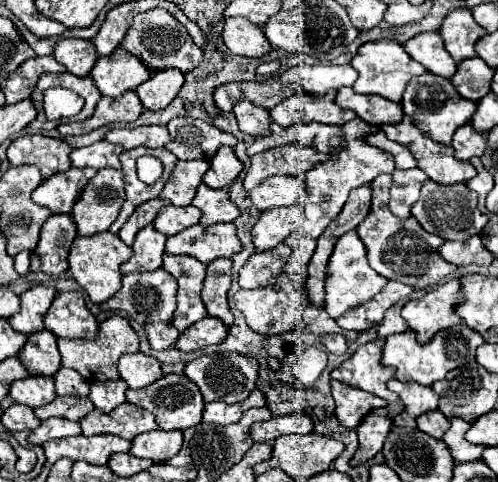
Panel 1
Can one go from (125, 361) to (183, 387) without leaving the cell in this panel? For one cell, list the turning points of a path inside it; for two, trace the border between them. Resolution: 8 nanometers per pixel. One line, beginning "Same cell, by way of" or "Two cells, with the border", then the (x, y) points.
Two cells, with the border (129, 388), (135, 390), (143, 389), (144, 387), (147, 387), (148, 385), (154, 383), (154, 381), (160, 380), (163, 377), (163, 375)

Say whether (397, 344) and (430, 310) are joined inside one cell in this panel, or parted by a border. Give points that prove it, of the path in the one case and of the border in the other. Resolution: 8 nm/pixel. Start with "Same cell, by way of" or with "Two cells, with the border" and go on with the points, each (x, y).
Two cells, with the border (409, 330), (416, 334), (420, 345), (425, 345), (430, 343), (440, 331), (461, 325), (463, 322)

